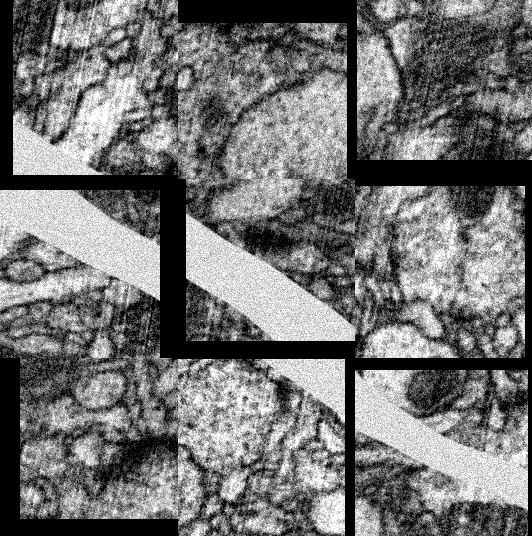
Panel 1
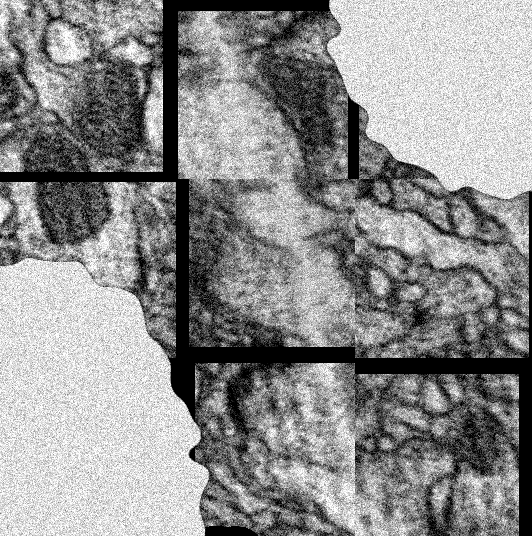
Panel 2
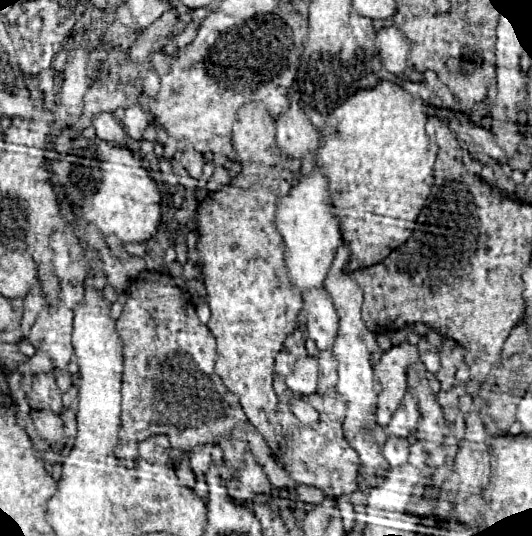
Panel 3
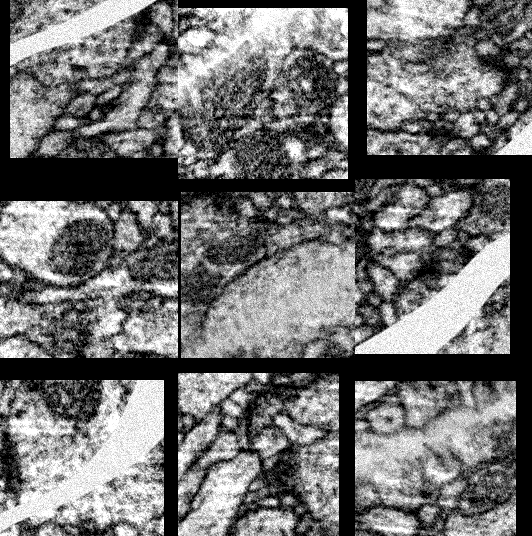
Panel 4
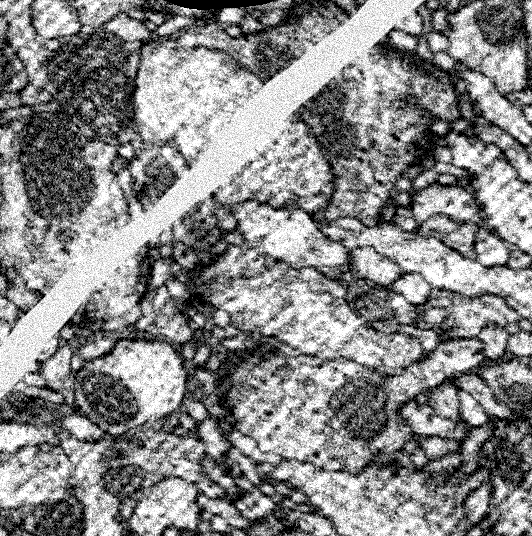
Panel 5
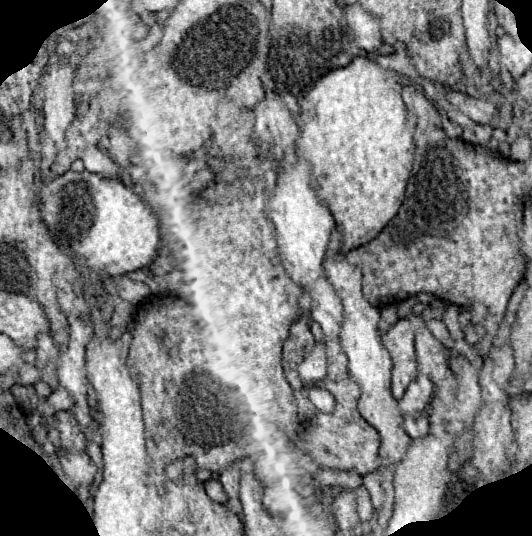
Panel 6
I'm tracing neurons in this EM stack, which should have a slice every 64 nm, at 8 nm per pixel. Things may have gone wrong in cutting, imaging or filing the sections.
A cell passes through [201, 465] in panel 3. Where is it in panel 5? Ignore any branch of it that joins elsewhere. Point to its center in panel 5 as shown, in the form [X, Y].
[434, 448]

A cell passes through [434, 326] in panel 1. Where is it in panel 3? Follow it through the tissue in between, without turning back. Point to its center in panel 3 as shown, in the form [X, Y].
[105, 126]

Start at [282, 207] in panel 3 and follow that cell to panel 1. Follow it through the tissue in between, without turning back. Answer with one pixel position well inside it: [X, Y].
[260, 195]

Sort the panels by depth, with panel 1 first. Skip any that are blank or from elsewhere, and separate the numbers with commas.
1, 4, 5, 2, 6, 3

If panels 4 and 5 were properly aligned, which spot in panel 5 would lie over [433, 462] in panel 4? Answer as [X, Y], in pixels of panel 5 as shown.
[425, 289]

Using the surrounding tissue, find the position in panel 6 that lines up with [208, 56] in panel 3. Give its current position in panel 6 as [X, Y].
[177, 56]

